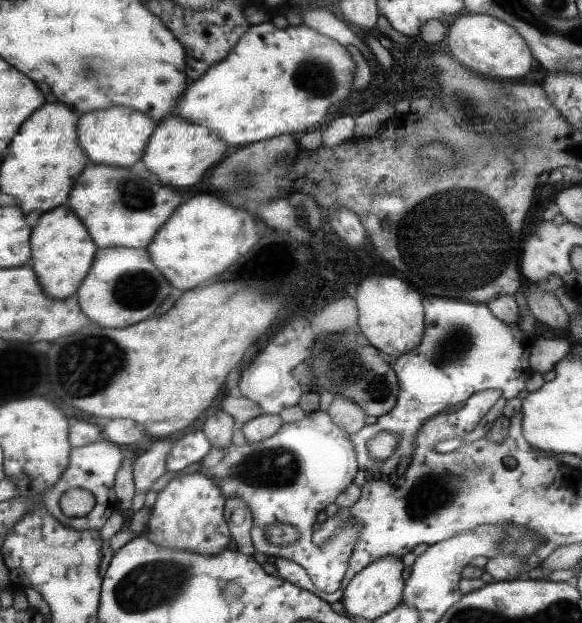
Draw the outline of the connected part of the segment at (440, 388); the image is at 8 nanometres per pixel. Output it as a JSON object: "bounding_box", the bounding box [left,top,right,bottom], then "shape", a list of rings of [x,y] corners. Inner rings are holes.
{"bounding_box":[349,297,536,478],"shape":[[[429,297],[424,303],[427,316],[424,339],[417,349],[397,358],[393,365],[400,377],[400,396],[396,407],[389,414],[377,418],[375,423],[363,426],[358,433],[349,434],[357,450],[361,471],[366,473],[369,470],[382,478],[397,471],[401,457],[413,457],[416,453],[415,436],[420,434],[429,418],[442,414],[446,407],[462,401],[468,402],[480,391],[500,390],[498,404],[489,412],[481,413],[473,431],[463,437],[441,441],[436,444],[435,450],[448,454],[487,436],[494,421],[504,415],[505,401],[516,398],[527,389],[527,380],[533,375],[528,359],[536,336],[525,335],[521,331],[520,322],[506,324],[493,315],[487,303],[463,303],[437,297]],[[381,432],[397,437],[398,445],[391,458],[377,462],[372,458],[368,443]]]}

